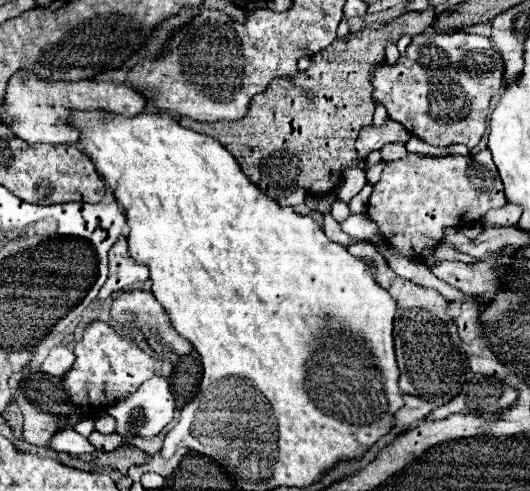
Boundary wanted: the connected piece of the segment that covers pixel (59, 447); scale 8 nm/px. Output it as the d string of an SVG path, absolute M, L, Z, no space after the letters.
M64 429L54 435L50 441L50 447L54 451L66 451L70 455L84 455L84 453L94 453L96 447L82 435L78 435L74 429Z

